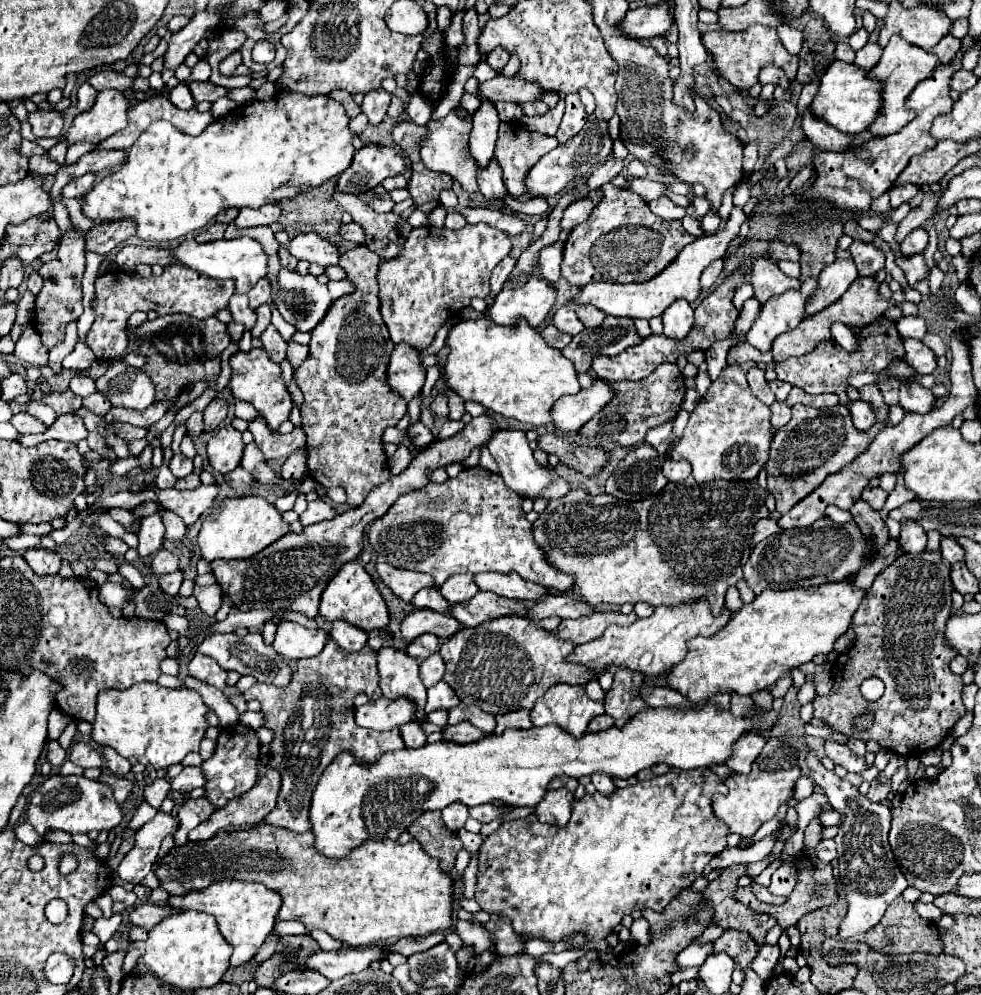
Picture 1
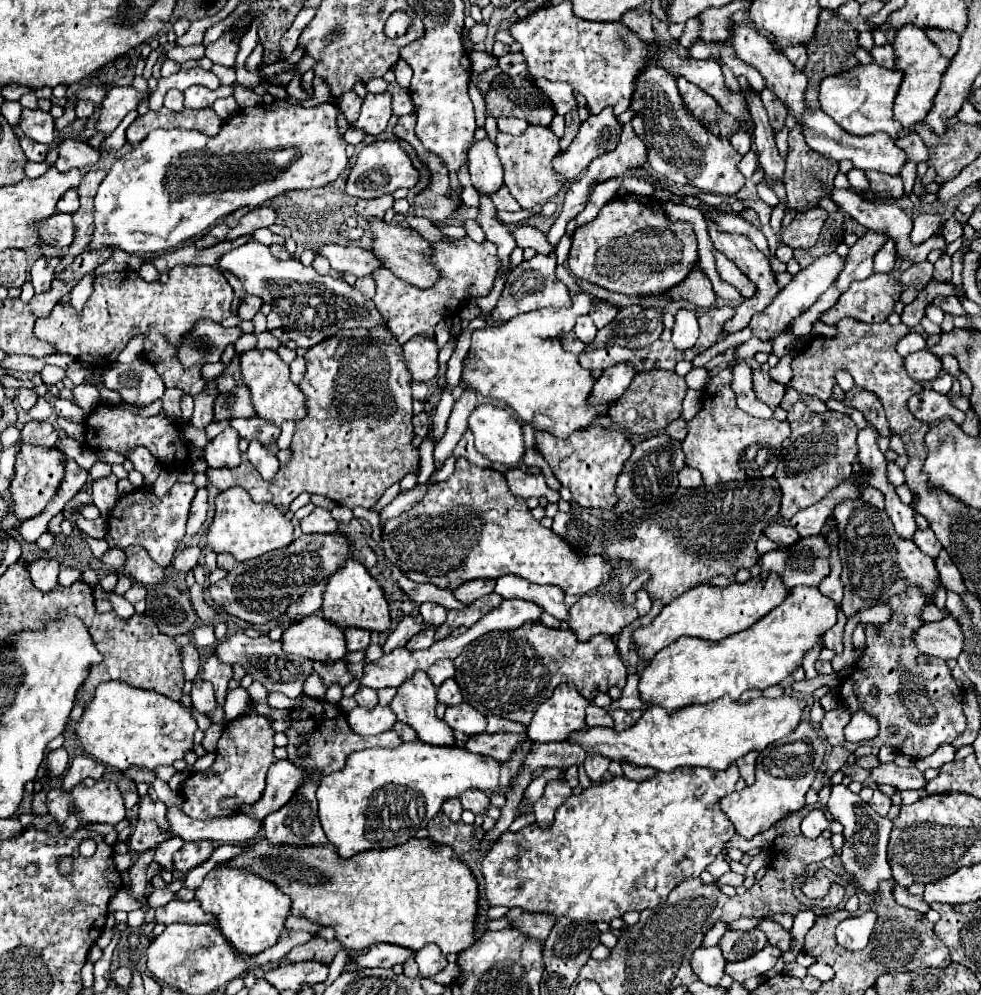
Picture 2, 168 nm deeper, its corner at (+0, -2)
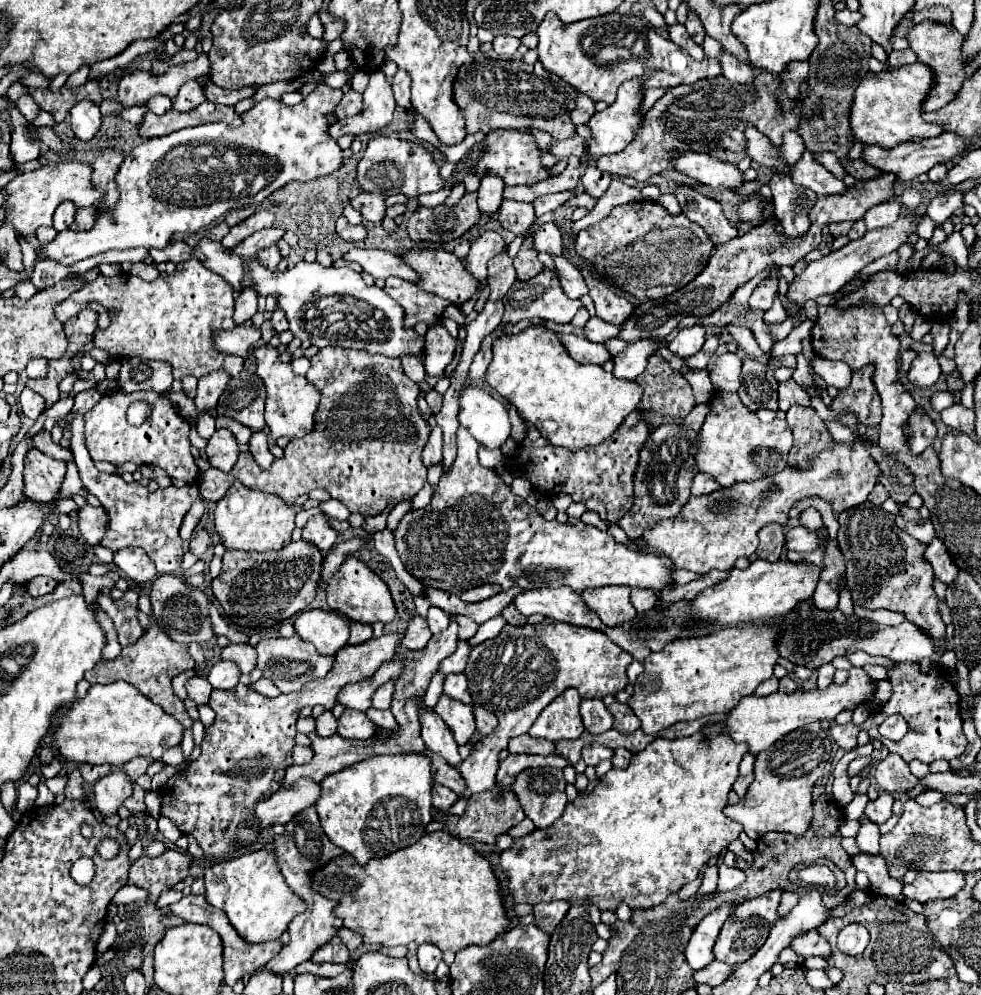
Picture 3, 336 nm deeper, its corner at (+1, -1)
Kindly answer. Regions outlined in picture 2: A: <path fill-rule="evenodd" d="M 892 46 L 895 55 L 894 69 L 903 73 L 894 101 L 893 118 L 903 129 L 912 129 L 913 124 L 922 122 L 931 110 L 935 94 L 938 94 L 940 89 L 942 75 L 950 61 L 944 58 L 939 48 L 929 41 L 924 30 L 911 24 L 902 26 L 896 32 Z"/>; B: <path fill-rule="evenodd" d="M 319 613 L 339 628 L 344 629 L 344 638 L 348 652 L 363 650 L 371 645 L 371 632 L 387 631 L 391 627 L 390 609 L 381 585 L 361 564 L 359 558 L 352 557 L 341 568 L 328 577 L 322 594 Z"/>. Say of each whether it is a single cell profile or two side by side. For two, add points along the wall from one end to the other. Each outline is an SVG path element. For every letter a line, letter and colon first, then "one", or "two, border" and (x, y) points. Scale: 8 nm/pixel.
A: one
B: two, border (344, 629), (347, 626), (354, 626), (371, 631)

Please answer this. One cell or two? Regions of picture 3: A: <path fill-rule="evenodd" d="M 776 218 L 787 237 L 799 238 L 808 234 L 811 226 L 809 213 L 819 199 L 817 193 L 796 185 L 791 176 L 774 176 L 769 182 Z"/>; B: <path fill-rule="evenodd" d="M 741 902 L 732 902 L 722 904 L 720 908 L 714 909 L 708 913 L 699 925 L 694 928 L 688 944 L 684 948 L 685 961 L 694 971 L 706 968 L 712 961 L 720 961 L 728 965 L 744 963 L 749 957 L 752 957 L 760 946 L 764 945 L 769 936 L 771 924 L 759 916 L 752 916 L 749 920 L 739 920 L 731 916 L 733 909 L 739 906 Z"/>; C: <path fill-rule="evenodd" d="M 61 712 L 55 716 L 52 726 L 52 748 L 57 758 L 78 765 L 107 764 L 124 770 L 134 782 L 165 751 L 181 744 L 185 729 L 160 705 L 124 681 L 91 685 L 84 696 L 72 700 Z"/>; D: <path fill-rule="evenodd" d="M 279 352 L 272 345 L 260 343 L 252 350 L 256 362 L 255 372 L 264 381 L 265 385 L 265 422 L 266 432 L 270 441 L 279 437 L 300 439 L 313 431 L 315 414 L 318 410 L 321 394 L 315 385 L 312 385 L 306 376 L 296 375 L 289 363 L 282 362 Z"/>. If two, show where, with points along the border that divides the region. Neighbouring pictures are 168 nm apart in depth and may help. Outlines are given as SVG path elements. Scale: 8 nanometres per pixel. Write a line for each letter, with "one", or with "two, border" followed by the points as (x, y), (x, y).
A: one
B: two, border (730, 916), (721, 924), (712, 947), (712, 954), (715, 959)
C: two, border (155, 760), (150, 756), (135, 756), (121, 769)
D: one

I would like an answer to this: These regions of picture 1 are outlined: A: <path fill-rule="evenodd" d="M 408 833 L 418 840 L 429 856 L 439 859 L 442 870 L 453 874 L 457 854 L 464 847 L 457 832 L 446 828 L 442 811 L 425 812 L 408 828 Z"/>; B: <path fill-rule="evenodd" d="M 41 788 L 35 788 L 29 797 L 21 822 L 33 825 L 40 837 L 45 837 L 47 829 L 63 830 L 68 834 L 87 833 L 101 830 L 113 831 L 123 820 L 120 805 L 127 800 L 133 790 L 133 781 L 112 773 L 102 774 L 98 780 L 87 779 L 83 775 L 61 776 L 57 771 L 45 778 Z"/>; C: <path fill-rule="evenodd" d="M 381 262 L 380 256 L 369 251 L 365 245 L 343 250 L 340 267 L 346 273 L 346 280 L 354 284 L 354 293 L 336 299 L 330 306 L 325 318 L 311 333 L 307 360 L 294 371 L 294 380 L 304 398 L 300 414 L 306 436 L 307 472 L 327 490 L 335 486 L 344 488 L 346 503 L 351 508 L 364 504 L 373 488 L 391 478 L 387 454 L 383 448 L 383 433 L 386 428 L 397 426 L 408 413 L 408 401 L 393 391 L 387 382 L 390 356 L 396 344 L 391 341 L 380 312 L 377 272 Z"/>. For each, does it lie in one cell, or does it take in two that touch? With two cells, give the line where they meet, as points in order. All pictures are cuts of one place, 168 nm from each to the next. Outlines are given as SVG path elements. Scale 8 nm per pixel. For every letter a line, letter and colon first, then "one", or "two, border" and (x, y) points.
A: one
B: two, border (97, 780), (103, 781), (110, 786), (114, 800), (119, 805)
C: one

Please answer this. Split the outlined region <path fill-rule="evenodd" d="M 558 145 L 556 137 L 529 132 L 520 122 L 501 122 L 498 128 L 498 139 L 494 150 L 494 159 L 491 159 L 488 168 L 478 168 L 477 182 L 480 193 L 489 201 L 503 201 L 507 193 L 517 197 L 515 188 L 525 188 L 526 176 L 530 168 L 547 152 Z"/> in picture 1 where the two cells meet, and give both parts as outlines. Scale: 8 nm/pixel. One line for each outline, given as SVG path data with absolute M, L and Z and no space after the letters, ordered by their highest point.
M520 122L499 123L494 159L502 170L506 191L517 197L515 188L525 188L530 168L557 145L556 137L529 132Z
M491 159L488 168L478 168L477 176L478 188L485 198L493 202L504 200L508 191L497 159Z

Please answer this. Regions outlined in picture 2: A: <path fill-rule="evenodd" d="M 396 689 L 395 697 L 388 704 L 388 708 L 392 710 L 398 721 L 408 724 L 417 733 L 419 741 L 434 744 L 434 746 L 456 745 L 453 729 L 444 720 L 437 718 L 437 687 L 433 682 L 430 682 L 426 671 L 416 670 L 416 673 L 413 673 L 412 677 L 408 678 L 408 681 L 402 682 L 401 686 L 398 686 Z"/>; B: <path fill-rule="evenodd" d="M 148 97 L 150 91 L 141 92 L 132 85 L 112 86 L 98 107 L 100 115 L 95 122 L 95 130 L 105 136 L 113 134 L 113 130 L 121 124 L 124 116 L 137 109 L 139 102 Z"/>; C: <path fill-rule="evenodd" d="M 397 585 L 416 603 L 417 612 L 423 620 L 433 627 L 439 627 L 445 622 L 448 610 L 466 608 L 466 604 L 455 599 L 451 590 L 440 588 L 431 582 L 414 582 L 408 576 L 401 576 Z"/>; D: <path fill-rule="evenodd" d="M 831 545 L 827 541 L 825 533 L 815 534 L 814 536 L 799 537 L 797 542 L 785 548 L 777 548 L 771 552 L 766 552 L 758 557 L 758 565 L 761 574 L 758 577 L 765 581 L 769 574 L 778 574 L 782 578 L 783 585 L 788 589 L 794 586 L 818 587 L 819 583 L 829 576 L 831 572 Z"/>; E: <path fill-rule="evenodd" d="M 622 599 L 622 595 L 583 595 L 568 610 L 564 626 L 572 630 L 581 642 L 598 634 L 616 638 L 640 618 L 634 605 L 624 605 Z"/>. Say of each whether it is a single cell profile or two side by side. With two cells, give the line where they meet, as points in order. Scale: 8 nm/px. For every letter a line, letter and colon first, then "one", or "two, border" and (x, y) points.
A: one
B: one
C: two, border (417, 606), (424, 601), (429, 601), (442, 605), (447, 610)
D: one
E: one

